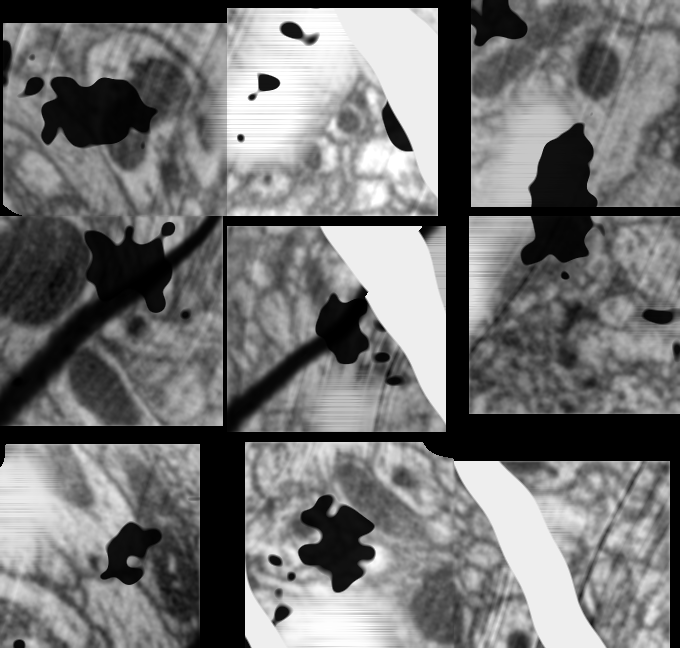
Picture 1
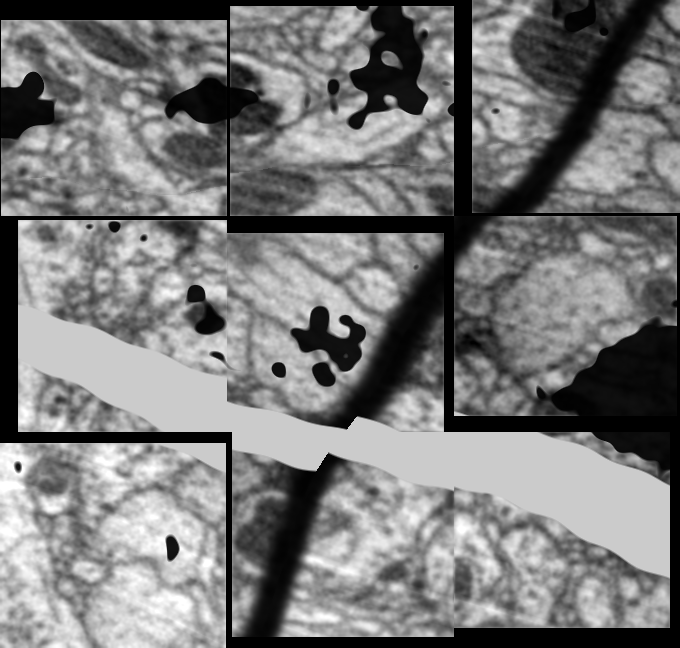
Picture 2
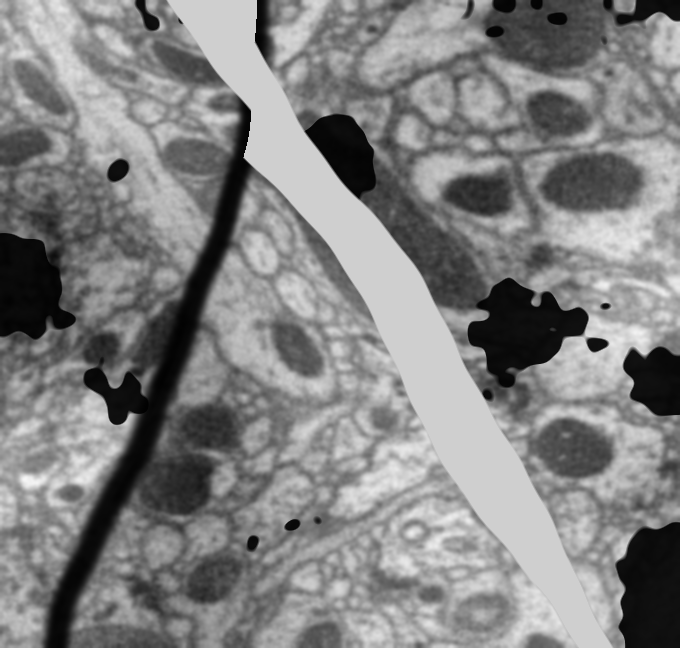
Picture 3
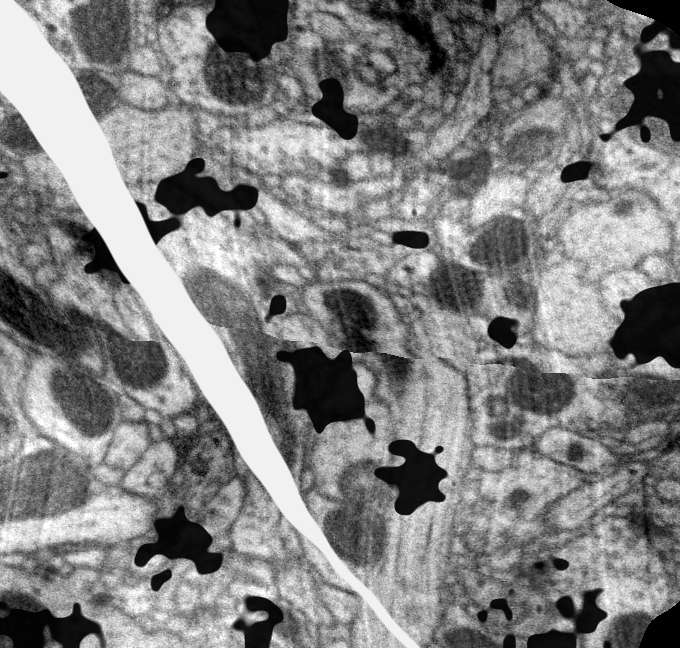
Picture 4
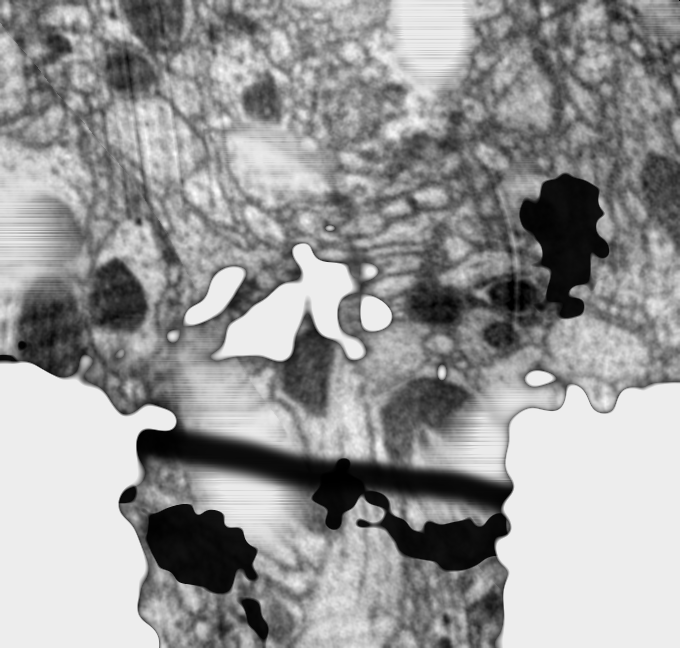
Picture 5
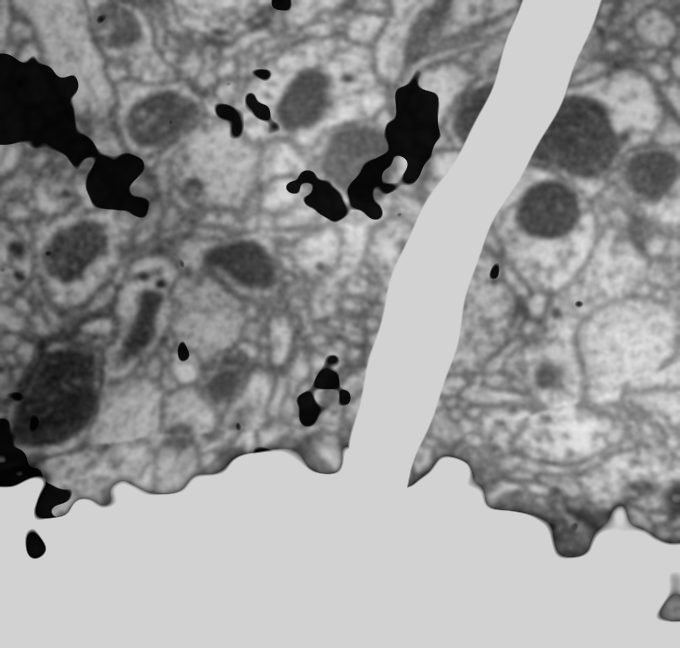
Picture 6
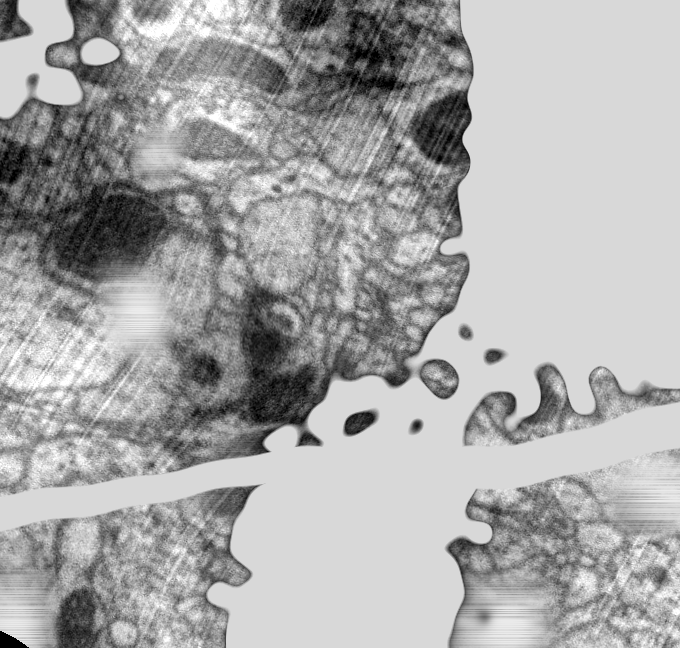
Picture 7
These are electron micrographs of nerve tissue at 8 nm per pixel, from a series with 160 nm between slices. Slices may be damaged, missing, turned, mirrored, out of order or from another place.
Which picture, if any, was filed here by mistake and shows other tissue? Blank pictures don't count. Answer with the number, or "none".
none

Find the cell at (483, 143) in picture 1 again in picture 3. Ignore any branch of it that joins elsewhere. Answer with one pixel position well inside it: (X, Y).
(273, 223)

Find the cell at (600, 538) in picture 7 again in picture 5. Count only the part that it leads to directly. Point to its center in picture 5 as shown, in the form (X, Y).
(186, 61)

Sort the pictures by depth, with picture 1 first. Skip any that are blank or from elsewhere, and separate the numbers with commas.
1, 2, 3, 4, 5, 6, 7

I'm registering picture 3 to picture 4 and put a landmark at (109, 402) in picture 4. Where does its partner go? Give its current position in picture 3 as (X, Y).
(536, 131)

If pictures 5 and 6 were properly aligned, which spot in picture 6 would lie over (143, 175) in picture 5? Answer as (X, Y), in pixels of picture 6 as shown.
(583, 317)

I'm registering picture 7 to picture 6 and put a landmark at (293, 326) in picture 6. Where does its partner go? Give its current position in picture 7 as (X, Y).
(348, 318)

